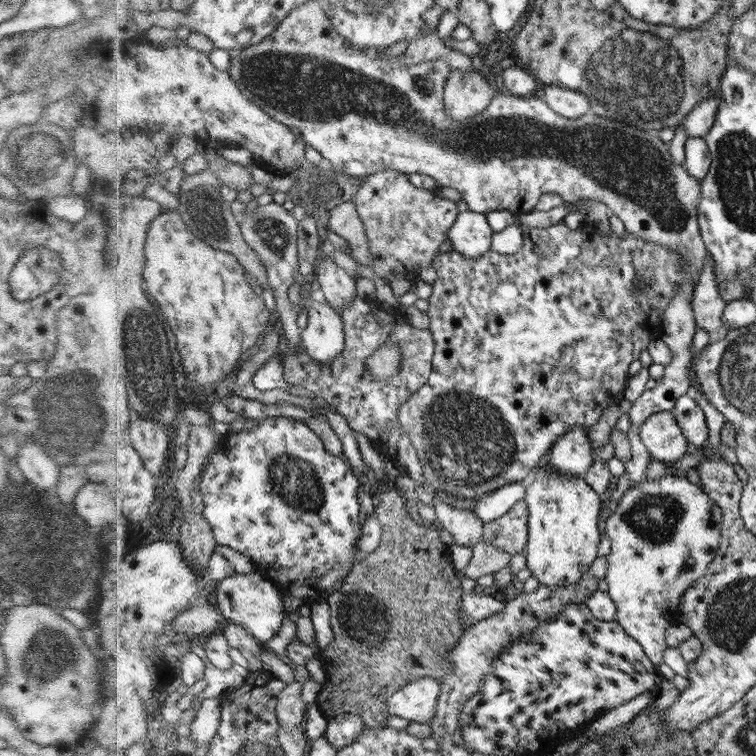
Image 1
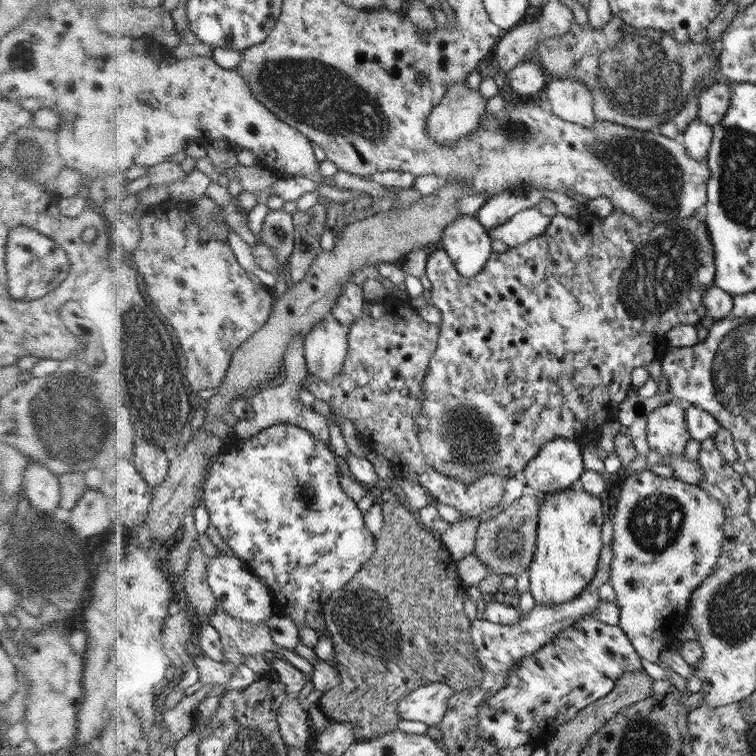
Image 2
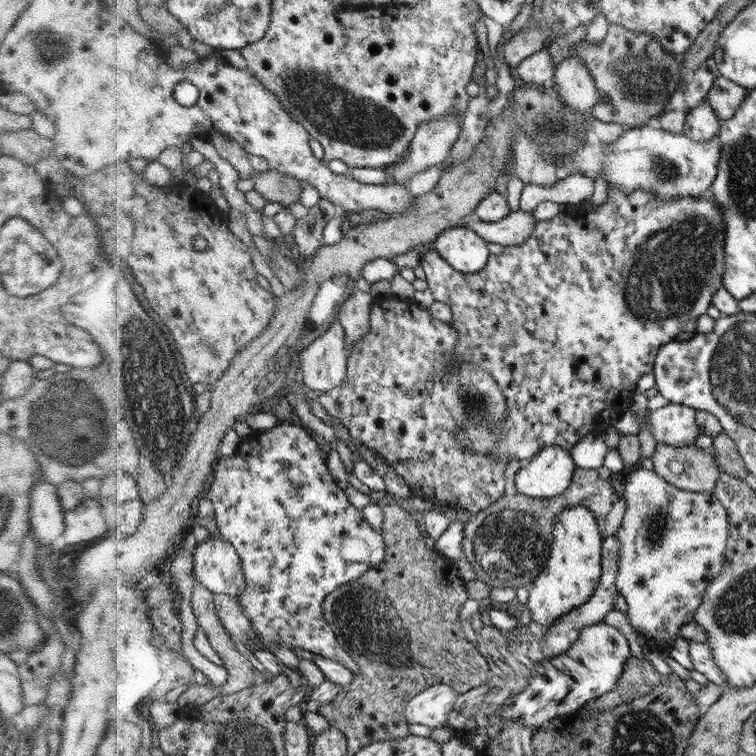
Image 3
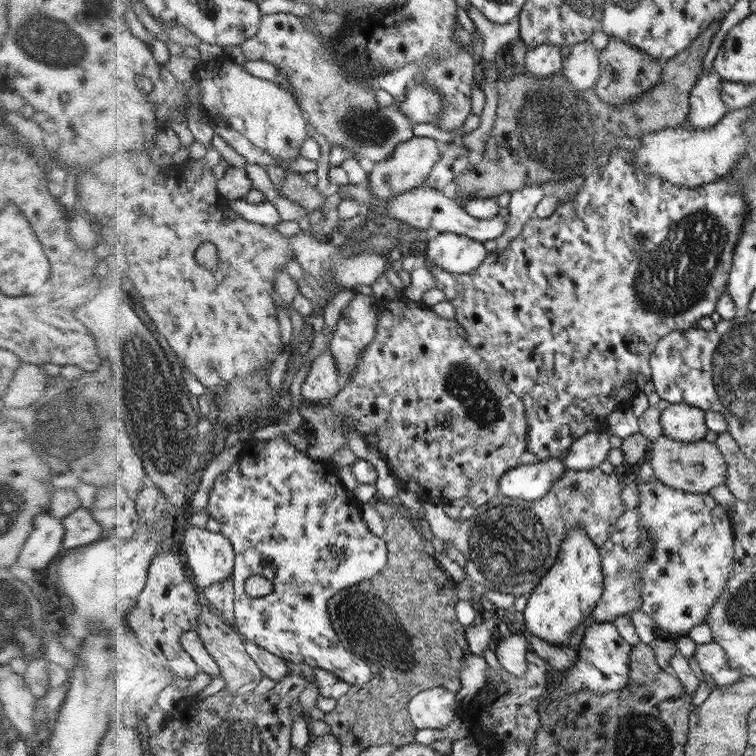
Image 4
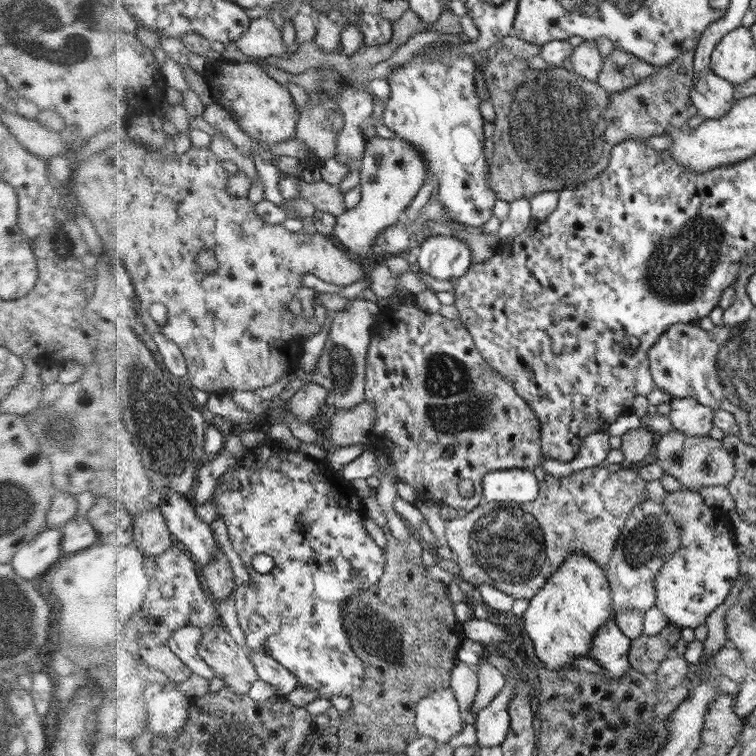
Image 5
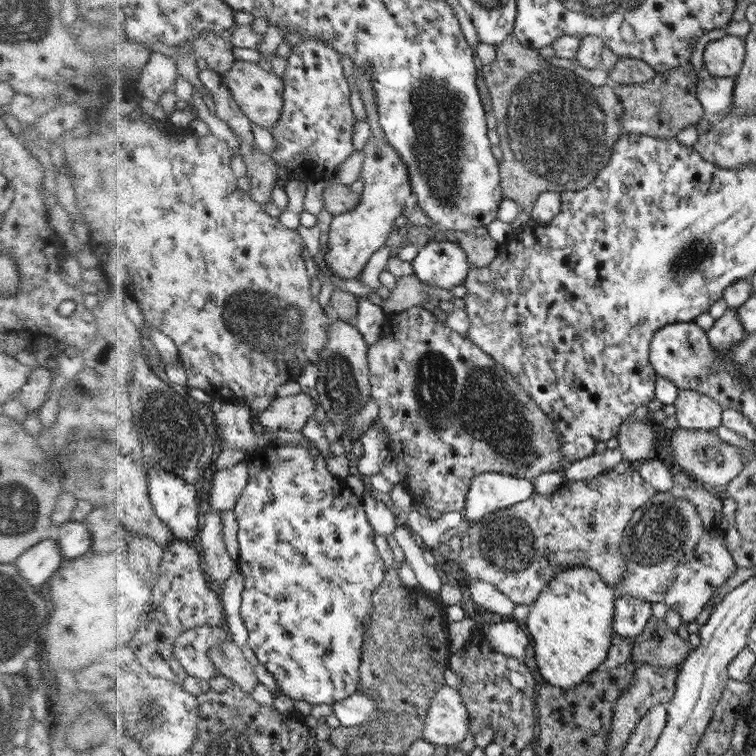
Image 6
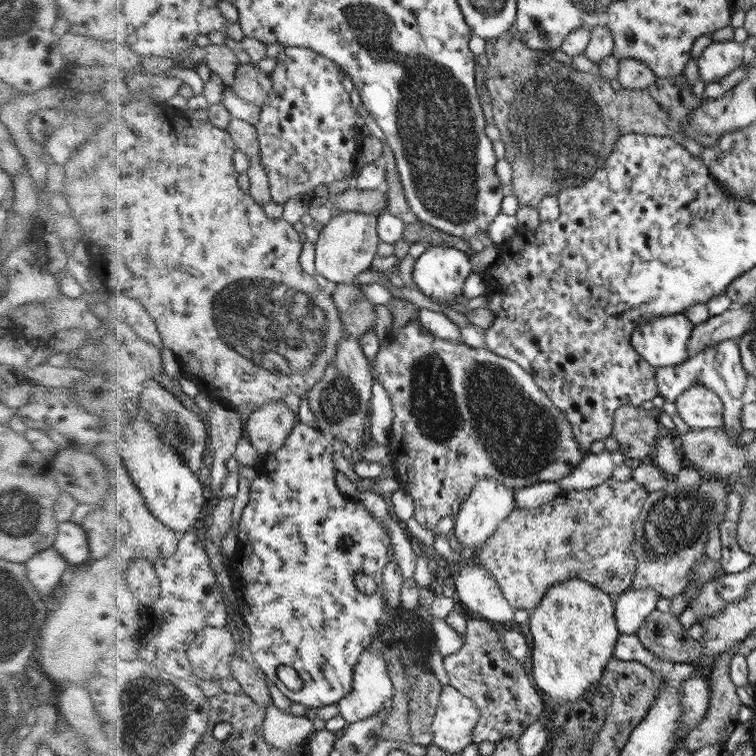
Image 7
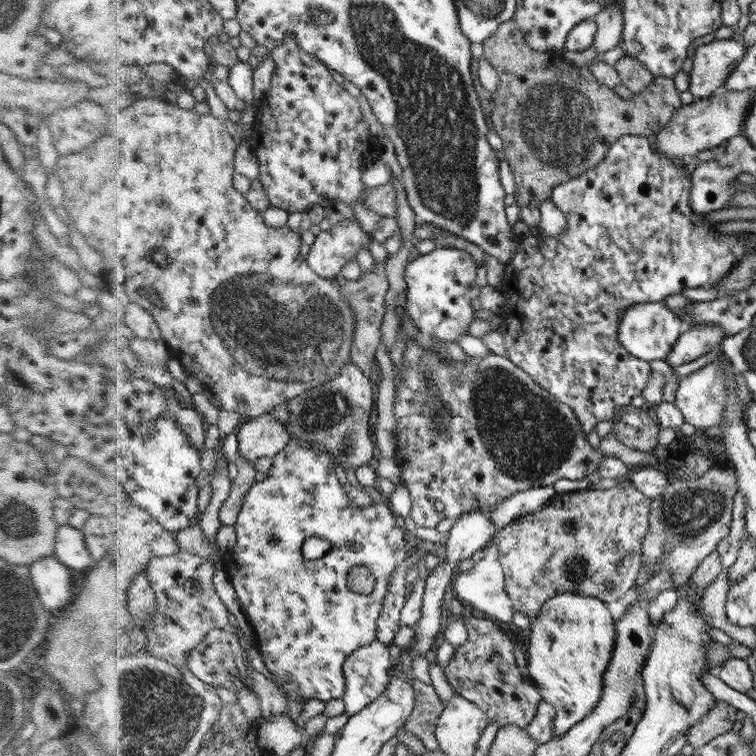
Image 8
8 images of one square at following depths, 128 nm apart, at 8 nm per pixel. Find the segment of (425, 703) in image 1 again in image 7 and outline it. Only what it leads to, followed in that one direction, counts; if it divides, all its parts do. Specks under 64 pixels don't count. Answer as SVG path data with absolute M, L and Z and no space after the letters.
M450 684L444 685L433 716L433 744L448 755L460 754L474 742L475 726L482 717L479 707Z

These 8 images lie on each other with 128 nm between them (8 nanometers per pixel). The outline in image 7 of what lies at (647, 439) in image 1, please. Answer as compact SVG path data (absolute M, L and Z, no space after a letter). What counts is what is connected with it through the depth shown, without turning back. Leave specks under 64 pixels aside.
M702 384L684 390L673 404L682 421L691 429L720 428L724 424L726 408L722 400Z

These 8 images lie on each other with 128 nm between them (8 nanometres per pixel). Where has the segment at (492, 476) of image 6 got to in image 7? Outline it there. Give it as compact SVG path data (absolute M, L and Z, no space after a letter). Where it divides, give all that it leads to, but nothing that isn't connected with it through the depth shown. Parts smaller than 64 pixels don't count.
M483 478L475 484L475 488L462 502L462 508L454 516L453 533L466 554L471 552L474 546L486 543L515 509L515 490L516 488L507 486L494 478Z

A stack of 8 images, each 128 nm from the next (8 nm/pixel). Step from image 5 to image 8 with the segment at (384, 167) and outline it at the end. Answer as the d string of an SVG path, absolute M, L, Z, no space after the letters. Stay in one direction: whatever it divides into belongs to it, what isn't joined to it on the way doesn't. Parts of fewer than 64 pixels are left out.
M342 221L326 231L316 231L308 262L325 279L341 280L344 266L354 260L362 248L370 246L370 236L361 229L360 223Z

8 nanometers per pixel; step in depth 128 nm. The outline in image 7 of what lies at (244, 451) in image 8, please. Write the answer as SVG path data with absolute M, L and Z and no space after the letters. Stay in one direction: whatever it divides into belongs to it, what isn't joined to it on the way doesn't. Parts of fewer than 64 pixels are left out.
M284 400L275 401L247 417L246 431L253 447L262 455L274 455L300 424Z

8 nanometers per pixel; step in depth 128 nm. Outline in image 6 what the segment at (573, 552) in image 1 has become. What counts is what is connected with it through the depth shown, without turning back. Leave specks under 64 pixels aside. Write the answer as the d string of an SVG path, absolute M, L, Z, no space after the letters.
M575 566L556 574L554 580L539 594L538 600L529 605L526 626L534 640L538 670L545 682L562 689L572 689L585 681L607 660L606 656L613 645L612 618L615 618L614 598L617 598L612 589L608 588L607 583L591 567Z

